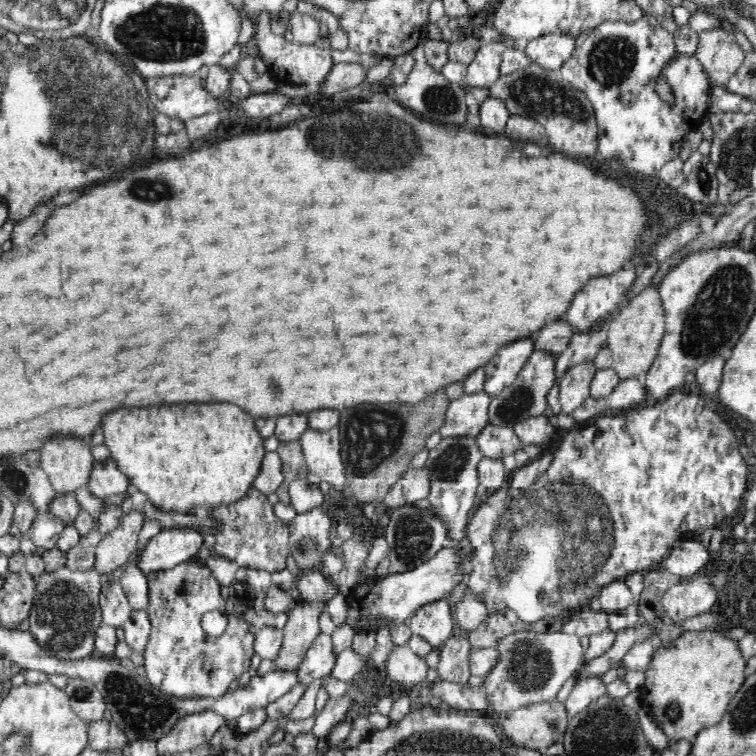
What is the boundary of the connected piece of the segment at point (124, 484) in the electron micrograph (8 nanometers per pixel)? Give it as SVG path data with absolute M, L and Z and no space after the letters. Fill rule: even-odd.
M111 458L104 462L94 462L86 482L88 490L103 499L112 494L126 493L128 485L127 476L118 470Z

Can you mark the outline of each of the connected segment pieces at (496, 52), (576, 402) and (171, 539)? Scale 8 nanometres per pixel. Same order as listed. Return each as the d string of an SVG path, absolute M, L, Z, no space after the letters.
M500 42L482 43L476 51L475 57L467 66L464 83L489 89L500 77L498 70L506 49L508 47Z
M593 362L578 364L562 378L560 383L561 413L574 413L591 398L591 381L597 372Z
M176 527L160 531L139 552L136 567L149 574L168 570L198 554L203 545L203 535L192 528Z

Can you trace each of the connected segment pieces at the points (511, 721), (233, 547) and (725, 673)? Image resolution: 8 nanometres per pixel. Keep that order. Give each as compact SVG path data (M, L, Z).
M554 699L512 709L503 728L517 747L541 752L562 740L569 719L565 703Z
M251 486L240 500L208 507L202 513L220 522L218 532L214 535L216 556L231 560L240 570L264 569L272 573L286 568L286 559L290 553L288 524L284 524L274 514L273 505L268 503L268 497L264 493Z
M712 629L706 632L684 630L675 641L656 645L644 671L640 702L668 742L692 741L699 730L722 720L730 701L742 686L745 664L746 659L740 655L734 639L712 632Z

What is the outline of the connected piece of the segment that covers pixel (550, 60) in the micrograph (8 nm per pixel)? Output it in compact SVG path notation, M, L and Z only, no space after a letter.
M544 35L523 43L522 51L532 65L545 71L558 71L572 56L574 40L570 35Z

